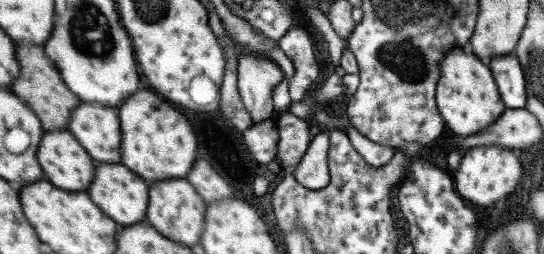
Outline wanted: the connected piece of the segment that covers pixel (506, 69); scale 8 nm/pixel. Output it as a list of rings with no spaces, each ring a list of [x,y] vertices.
[[[513,53],[497,55],[487,66],[491,69],[504,106],[510,110],[523,109],[526,101],[525,77],[516,56]]]

